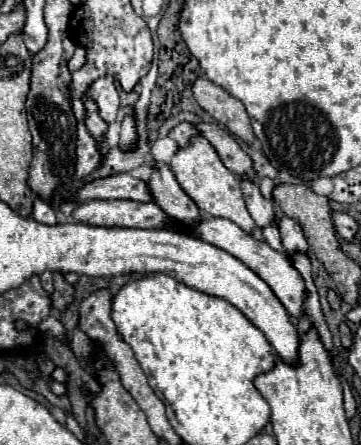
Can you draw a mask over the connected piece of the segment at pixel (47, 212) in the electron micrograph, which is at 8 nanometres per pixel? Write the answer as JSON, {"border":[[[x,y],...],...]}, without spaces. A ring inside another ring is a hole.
{"border":[[[42,198],[34,200],[34,220],[42,222],[42,224],[48,224],[48,226],[54,226],[58,222],[54,208],[48,202],[44,202]]]}

